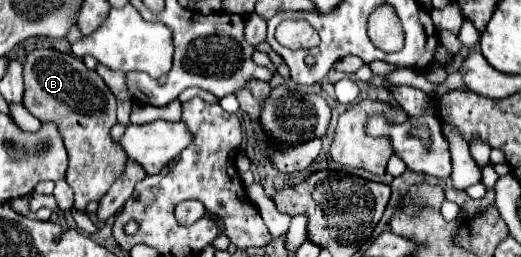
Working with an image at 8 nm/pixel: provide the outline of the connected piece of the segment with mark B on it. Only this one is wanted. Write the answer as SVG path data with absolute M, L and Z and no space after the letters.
M35 49L23 65L25 75L25 109L41 123L55 123L69 153L67 183L75 191L73 207L85 213L89 201L99 201L113 181L123 173L125 153L111 139L109 131L117 123L117 101L105 81L83 65L81 59L53 49Z

